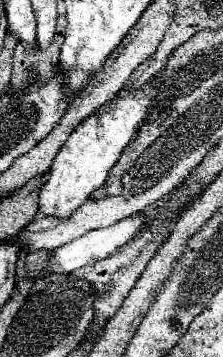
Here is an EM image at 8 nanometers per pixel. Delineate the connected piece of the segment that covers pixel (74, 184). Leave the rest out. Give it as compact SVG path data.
M147 81L135 93L119 93L113 101L103 105L97 113L87 117L65 141L61 151L57 153L47 177L45 185L39 191L39 213L45 217L67 219L77 211L95 189L105 183L105 177L113 163L117 163L121 151L129 145L131 137L137 133L143 117L147 115L157 89Z

